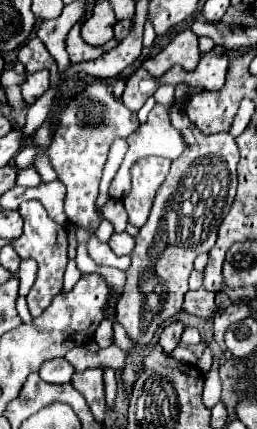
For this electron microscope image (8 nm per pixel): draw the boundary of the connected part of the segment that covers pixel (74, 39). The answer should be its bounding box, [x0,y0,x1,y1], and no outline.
[65,18,117,64]

